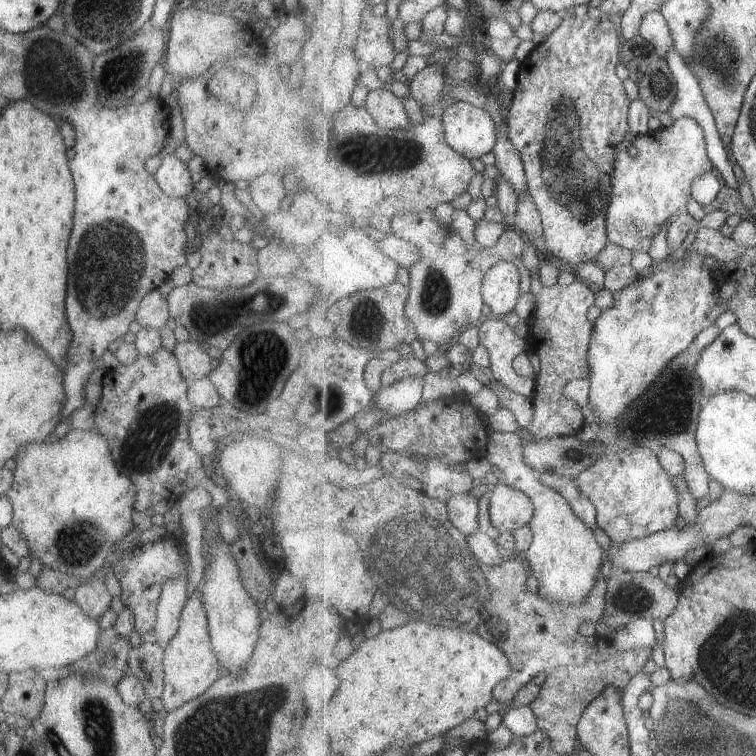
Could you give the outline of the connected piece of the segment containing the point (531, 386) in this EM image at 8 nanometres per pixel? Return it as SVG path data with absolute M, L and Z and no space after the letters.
M496 316L492 320L483 319L479 324L481 328L481 342L490 349L492 355L492 366L490 366L490 370L488 371L492 380L502 382L502 384L517 394L534 397L537 380L531 376L519 375L514 366L516 358L527 351L528 342L526 338L522 338L507 321L500 320Z

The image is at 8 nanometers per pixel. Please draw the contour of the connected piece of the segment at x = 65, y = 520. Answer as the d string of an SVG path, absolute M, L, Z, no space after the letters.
M70 429L67 434L55 441L46 441L44 443L26 443L20 446L15 454L16 467L13 471L13 483L7 492L8 498L13 504L13 521L12 526L17 528L29 546L30 558L40 558L42 564L48 568L63 572L70 577L78 577L79 579L88 579L96 574L97 570L106 563L108 552L116 547L121 540L135 528L132 521L132 514L135 510L135 502L137 499L137 488L133 485L128 475L121 473L113 461L108 441L102 436L94 432L92 429Z

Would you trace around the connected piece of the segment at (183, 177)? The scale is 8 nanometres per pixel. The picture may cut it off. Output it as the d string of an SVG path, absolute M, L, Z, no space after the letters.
M174 153L162 156L155 177L164 194L172 198L185 198L190 192L196 192L188 165Z

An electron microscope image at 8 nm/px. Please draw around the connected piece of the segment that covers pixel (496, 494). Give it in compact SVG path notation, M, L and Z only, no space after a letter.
M503 483L491 491L492 520L502 534L529 526L535 517L535 499L523 490Z

